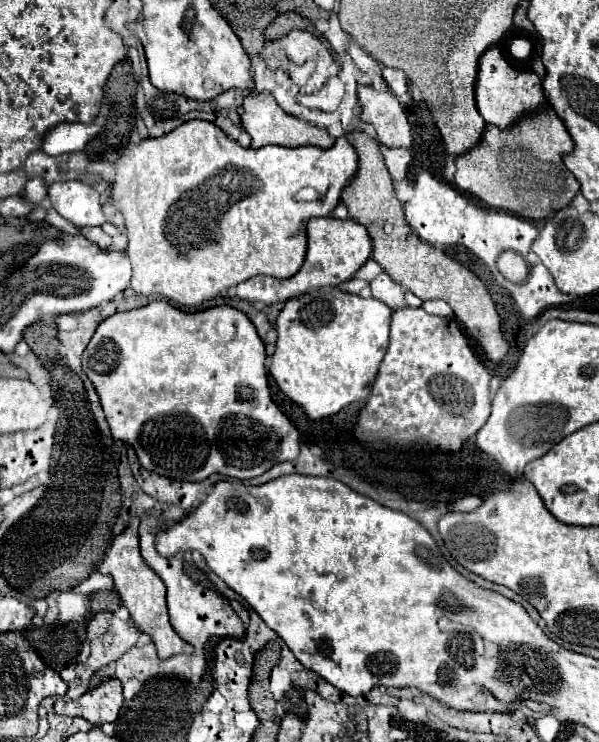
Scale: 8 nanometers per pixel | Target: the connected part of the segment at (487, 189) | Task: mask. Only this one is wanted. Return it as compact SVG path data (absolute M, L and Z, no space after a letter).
M546 104L542 112L526 116L526 120L514 124L510 132L486 124L480 142L456 156L454 184L456 188L474 194L490 208L506 210L526 220L544 220L566 208L580 192L578 180L562 162L562 154L570 152L572 146L574 142L562 120L552 106Z

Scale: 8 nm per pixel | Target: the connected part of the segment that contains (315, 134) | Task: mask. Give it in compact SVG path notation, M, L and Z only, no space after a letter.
M268 92L246 96L244 98L244 116L240 116L240 118L244 120L242 126L250 134L254 148L262 148L268 144L284 146L284 148L298 148L298 146L308 146L308 144L318 146L318 148L330 148L336 142L324 128L312 126L306 120L300 120L300 118L284 112Z

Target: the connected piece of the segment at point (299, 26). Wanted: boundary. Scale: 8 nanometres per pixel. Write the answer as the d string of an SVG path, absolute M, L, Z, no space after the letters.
M286 12L286 14L276 16L272 20L272 24L266 28L264 36L268 40L280 40L282 36L286 36L292 30L310 30L310 32L314 32L314 26L308 18L304 18L300 14L294 14L294 12Z

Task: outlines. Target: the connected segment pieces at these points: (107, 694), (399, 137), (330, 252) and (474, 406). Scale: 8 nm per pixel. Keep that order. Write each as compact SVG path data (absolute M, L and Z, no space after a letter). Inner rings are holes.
M110 678L96 686L94 690L82 694L74 704L68 702L70 716L82 716L94 726L102 726L104 722L114 722L124 704L122 684L118 678Z
M360 86L358 100L362 104L360 118L376 128L380 144L390 148L412 146L412 124L408 120L408 110L400 104L398 96L380 92L372 86Z
M310 218L308 220L308 254L302 264L302 268L286 280L276 280L270 276L254 276L250 280L244 280L238 286L232 286L228 294L232 298L242 298L248 302L262 302L262 304L276 304L296 298L298 294L306 294L310 288L324 288L324 286L340 286L342 282L348 282L356 276L356 272L364 266L364 262L370 258L372 242L366 232L366 228L350 218L338 220L338 218Z
M402 308L402 310L396 310L392 314L392 330L390 330L390 346L388 346L388 352L380 364L380 372L376 376L376 382L374 382L374 388L372 388L372 396L368 398L368 404L364 406L364 410L360 412L358 416L358 426L356 426L356 436L368 444L372 444L374 448L382 448L384 444L390 444L390 446L416 446L416 448L422 448L422 446L428 446L428 448L440 448L440 450L448 450L448 452L458 452L462 442L468 440L470 436L474 436L482 424L488 420L490 416L490 390L488 390L488 384L490 384L490 372L488 368L482 364L482 360L472 352L472 348L468 346L468 340L460 328L460 324L454 320L454 318L442 318L442 316L430 316L426 314L422 308ZM432 388L438 388L438 396L432 396Z

